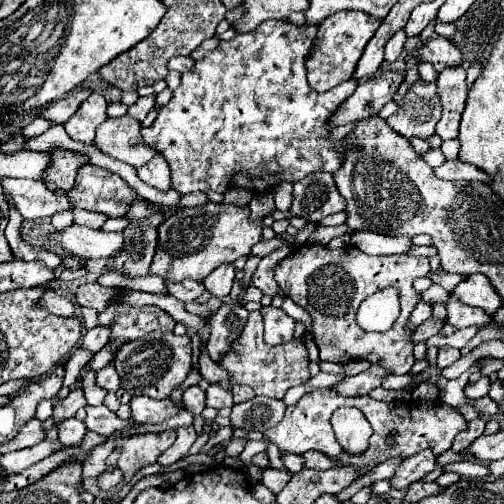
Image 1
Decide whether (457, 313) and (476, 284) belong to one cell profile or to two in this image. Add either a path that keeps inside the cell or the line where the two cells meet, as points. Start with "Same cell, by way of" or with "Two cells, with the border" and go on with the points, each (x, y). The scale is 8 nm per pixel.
Two cells, with the border (451, 294), (454, 294), (463, 304), (468, 304), (472, 307), (479, 307), (481, 310), (486, 311), (486, 313), (492, 317)

